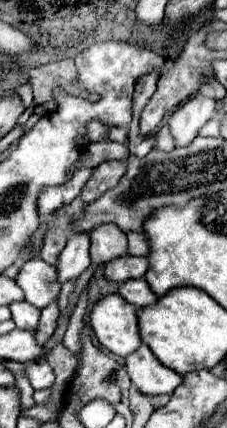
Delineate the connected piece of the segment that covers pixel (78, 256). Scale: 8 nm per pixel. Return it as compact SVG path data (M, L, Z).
M88 232L72 234L68 238L68 244L60 252L58 264L56 264L56 272L58 272L58 282L60 284L70 282L70 280L76 280L90 266L88 248L90 248Z

